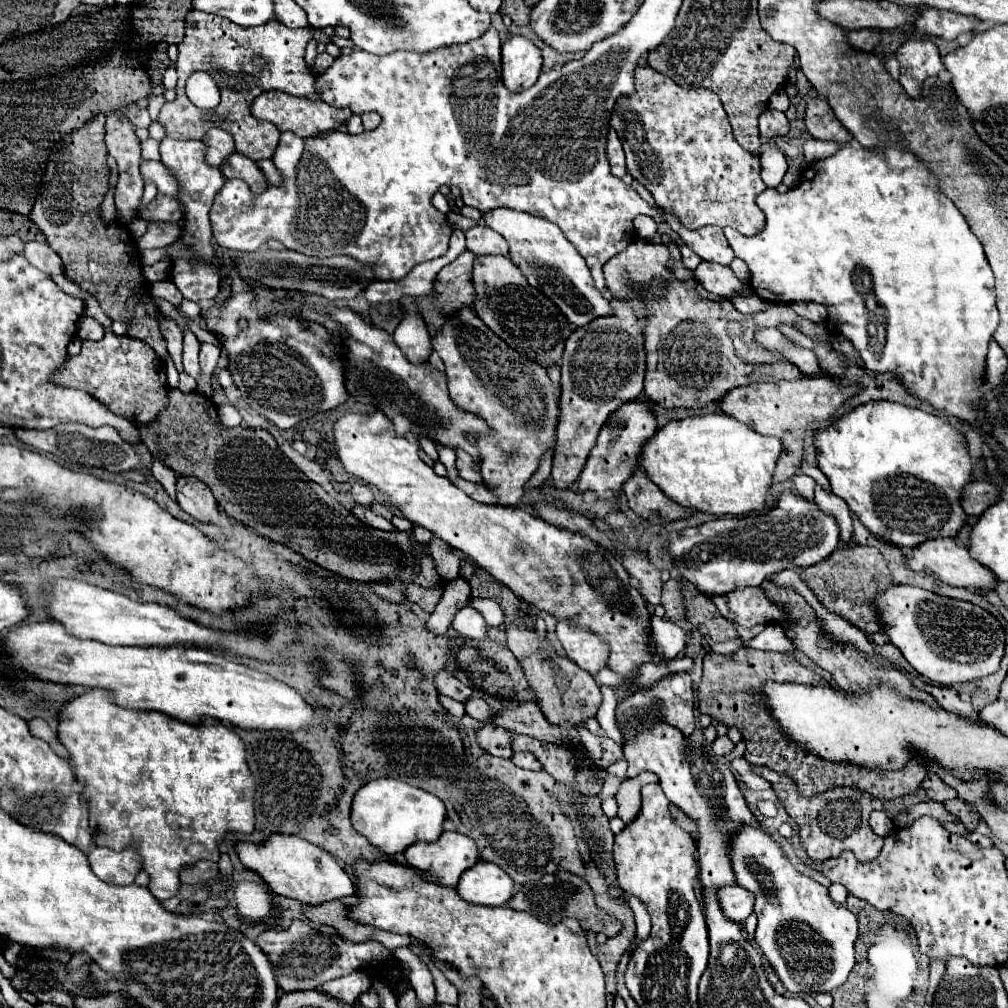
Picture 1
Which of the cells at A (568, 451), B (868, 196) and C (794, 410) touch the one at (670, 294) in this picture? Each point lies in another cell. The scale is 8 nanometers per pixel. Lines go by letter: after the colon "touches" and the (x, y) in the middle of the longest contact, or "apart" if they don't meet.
A: touches (641, 333)
B: touches (781, 302)
C: touches (761, 381)

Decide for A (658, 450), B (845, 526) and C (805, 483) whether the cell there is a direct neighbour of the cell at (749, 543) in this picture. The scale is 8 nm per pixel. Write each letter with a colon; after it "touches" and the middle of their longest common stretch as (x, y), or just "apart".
A: touches (730, 515)
B: touches (833, 518)
C: touches (803, 497)

